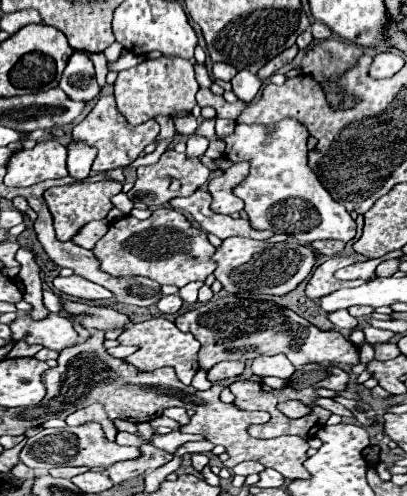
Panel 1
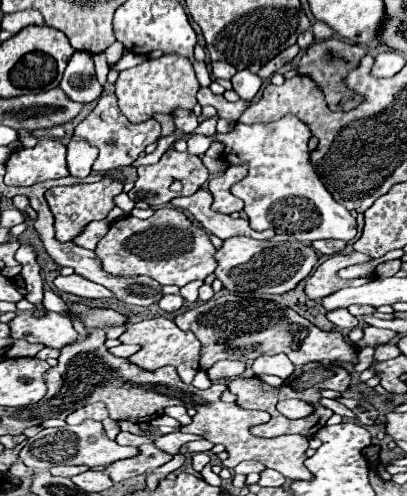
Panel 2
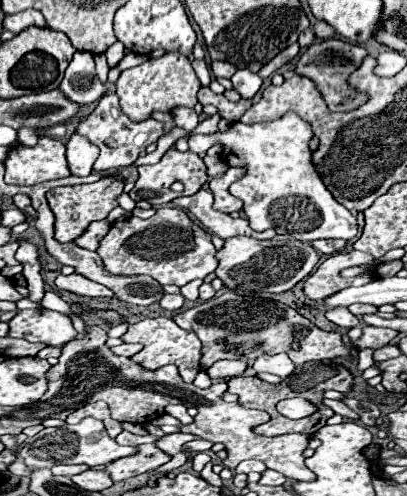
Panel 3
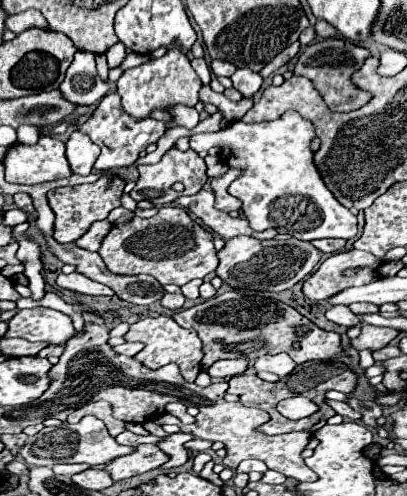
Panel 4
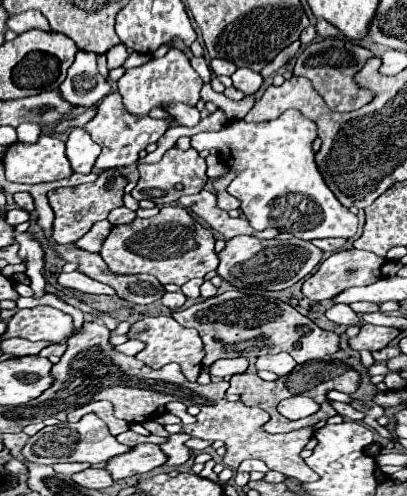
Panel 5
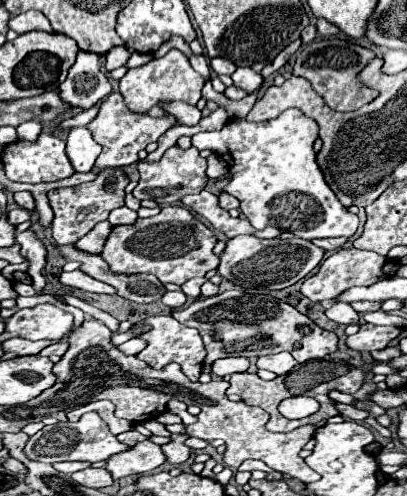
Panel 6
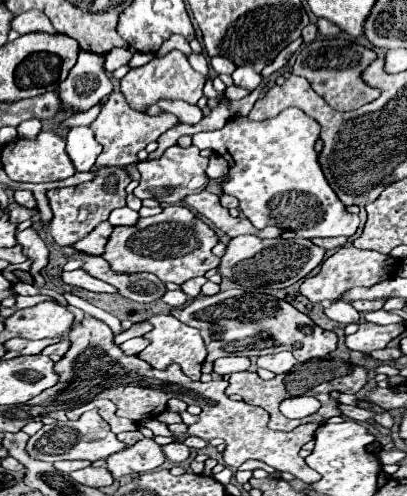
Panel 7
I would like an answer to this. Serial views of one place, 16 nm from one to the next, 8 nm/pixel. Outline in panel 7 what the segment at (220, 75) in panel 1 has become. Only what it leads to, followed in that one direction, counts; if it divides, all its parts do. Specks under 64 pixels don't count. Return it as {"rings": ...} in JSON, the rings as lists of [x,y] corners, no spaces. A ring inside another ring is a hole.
{"rings":[[[222,56],[212,58],[212,60],[210,60],[210,66],[214,68],[214,72],[216,72],[216,74],[232,74],[232,72],[236,70],[234,62],[230,62],[230,60],[222,58]]]}

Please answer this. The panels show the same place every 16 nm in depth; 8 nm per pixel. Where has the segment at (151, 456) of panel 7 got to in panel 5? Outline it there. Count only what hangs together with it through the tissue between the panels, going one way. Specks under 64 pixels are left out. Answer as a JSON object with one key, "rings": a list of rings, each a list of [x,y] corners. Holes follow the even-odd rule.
{"rings":[[[138,444],[130,454],[112,458],[106,464],[106,470],[114,480],[122,480],[128,476],[136,476],[160,468],[166,460],[168,456],[156,444]]]}

